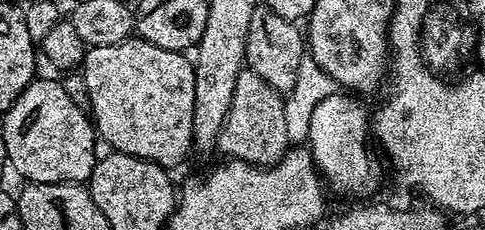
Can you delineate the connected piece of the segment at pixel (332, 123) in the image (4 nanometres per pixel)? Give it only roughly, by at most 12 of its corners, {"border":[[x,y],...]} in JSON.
{"border":[[346,92],[312,112],[308,149],[323,179],[368,189],[372,118]]}

